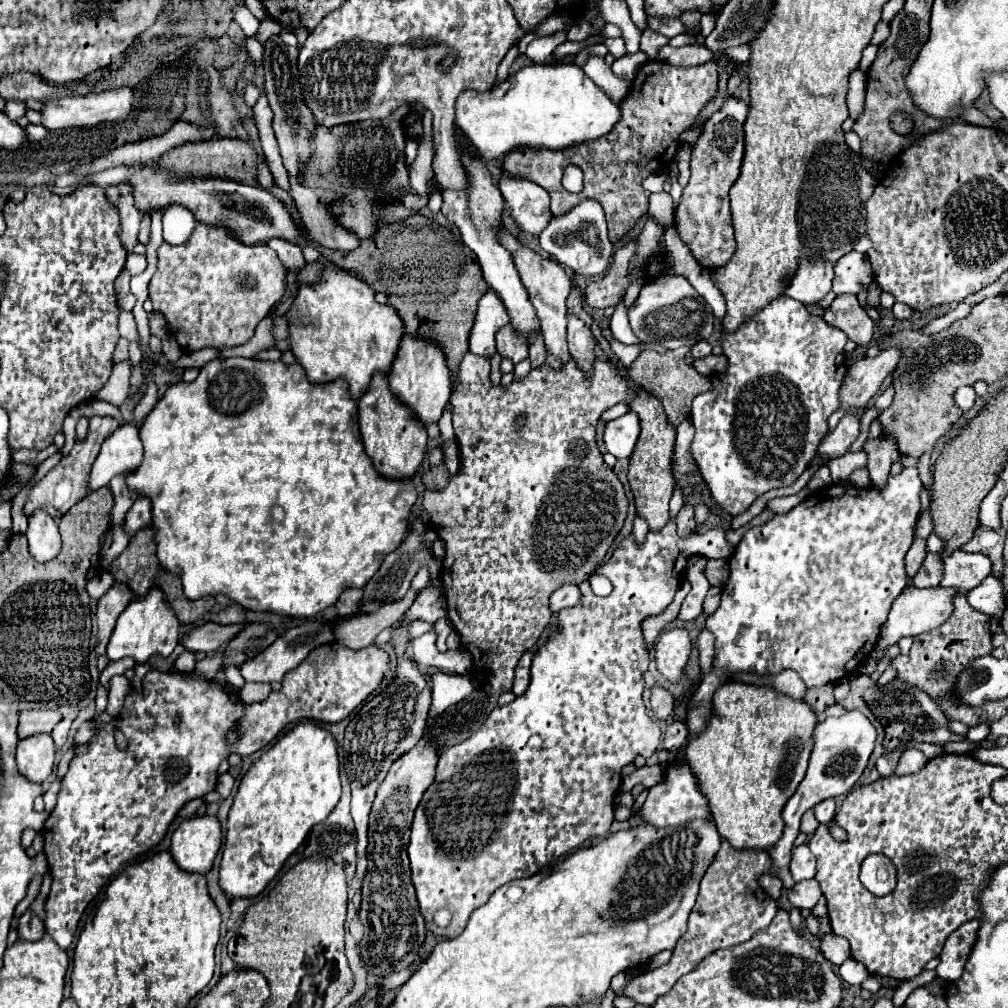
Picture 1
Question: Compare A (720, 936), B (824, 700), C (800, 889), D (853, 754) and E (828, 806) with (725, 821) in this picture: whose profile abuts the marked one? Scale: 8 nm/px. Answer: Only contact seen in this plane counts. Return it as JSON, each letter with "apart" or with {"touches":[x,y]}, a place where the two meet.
{"A":{"touches":[743,848]},"B":{"touches":[810,709]},"C":"apart","D":{"touches":[797,786]},"E":"apart"}

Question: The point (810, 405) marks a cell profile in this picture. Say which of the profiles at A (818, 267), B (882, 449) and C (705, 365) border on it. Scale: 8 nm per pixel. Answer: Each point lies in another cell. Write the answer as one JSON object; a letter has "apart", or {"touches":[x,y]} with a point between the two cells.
{"A":{"touches":[794,299]},"B":"apart","C":{"touches":[727,360]}}

